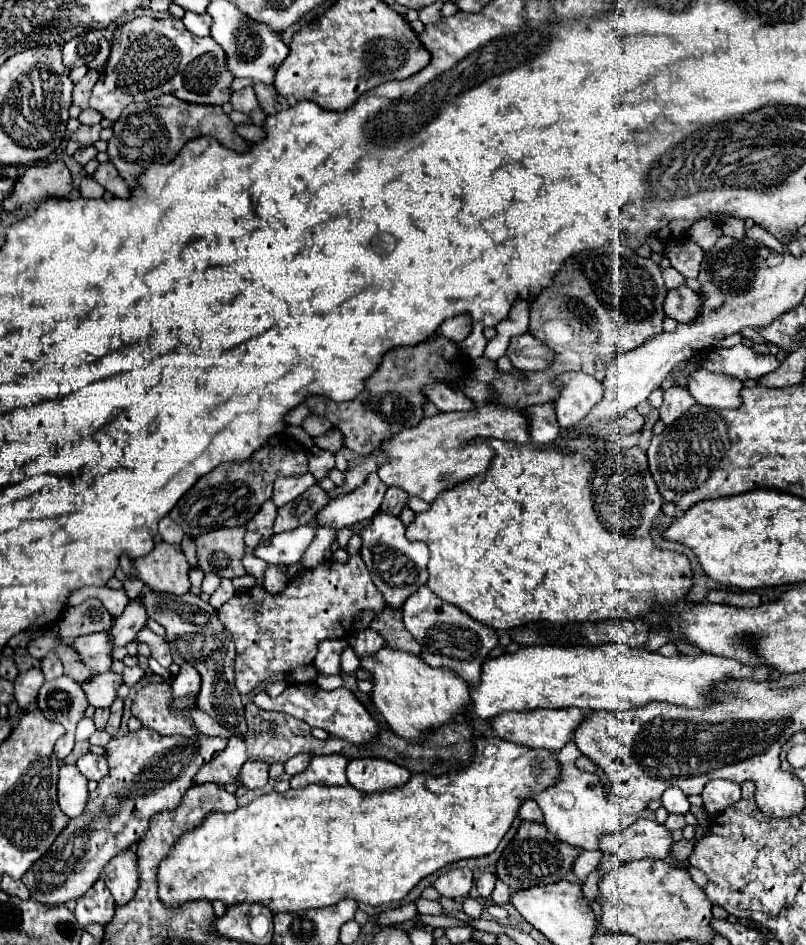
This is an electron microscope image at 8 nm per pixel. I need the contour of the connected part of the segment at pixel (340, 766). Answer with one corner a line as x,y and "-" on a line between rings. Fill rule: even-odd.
325,755
325,757
313,757
311,765
295,775
291,779
293,789
303,789
307,785
319,783
319,785
347,785
345,777
347,759
343,755

